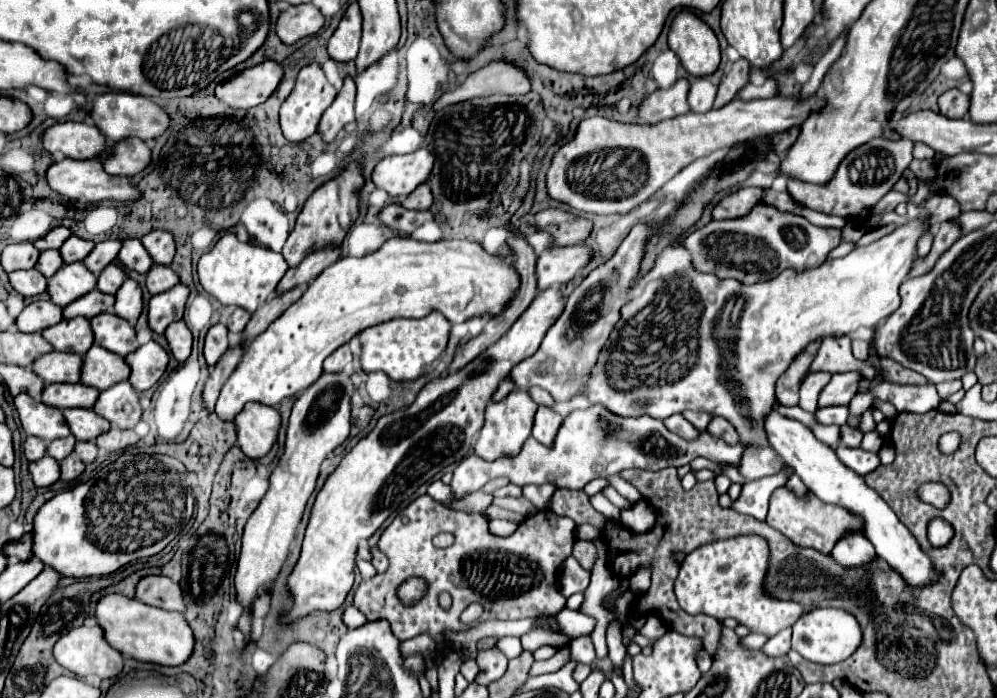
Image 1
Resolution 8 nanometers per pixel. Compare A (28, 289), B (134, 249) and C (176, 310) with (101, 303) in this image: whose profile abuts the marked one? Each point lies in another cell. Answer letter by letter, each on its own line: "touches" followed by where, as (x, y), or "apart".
A: apart
B: apart
C: apart

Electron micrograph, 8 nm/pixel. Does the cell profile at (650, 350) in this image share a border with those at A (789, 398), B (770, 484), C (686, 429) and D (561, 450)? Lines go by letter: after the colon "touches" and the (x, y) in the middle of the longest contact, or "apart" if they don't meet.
A: touches (783, 372)
B: touches (768, 474)
C: touches (672, 414)
D: touches (626, 416)

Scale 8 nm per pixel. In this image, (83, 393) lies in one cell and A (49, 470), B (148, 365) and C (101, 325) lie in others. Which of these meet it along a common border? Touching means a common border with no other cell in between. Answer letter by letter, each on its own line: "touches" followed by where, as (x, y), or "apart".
A: apart
B: apart
C: apart

